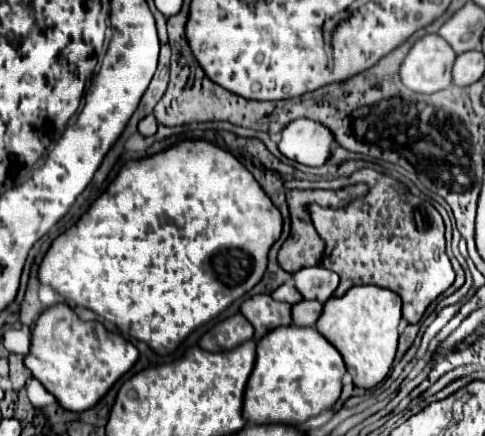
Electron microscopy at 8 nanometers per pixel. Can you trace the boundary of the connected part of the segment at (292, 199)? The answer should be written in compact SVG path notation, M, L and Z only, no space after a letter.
M358 183L358 185L350 185L350 187L344 187L344 189L338 189L338 191L322 191L322 189L310 189L310 191L300 191L300 189L294 189L288 193L288 207L290 207L290 217L292 217L292 233L288 237L288 241L282 245L280 253L278 253L278 263L284 271L292 273L292 271L300 271L302 267L310 267L316 263L316 255L318 255L318 263L322 259L322 253L324 253L324 243L322 239L316 235L314 231L314 225L312 225L312 219L310 219L310 211L308 211L308 205L310 203L318 203L320 207L344 207L348 205L350 201L362 197L368 193L368 185L366 183Z

